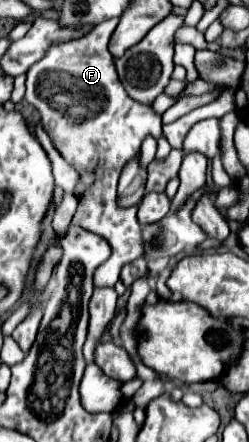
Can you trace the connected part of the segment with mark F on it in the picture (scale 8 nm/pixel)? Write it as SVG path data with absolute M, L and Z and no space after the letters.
M108 19L94 27L90 37L54 45L42 61L30 67L26 79L26 101L40 111L44 131L50 135L58 153L78 171L74 195L78 209L72 225L98 233L110 241L112 255L94 273L94 285L112 285L120 279L120 269L142 255L142 227L138 223L138 206L118 209L116 185L122 165L138 153L146 135L162 135L162 117L128 97L118 81L114 57L108 51L110 35L118 21Z

